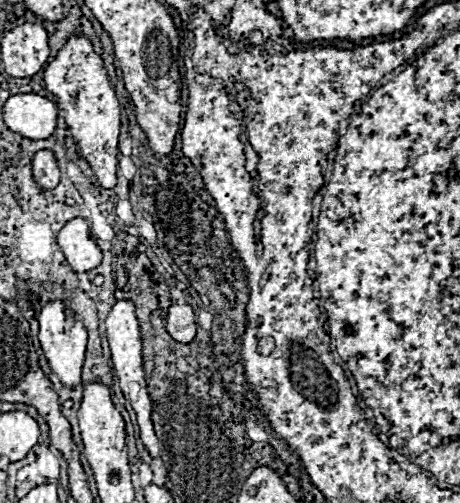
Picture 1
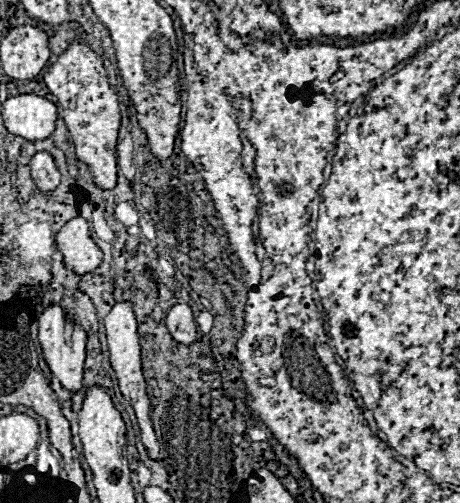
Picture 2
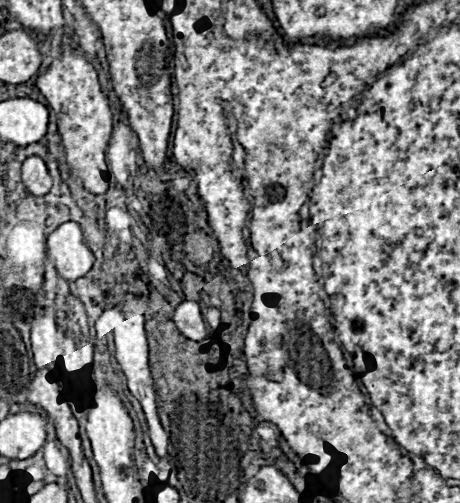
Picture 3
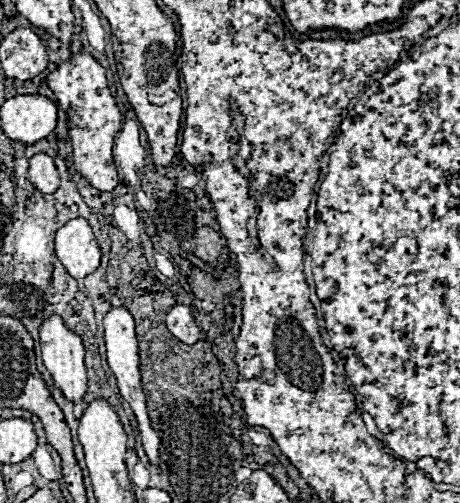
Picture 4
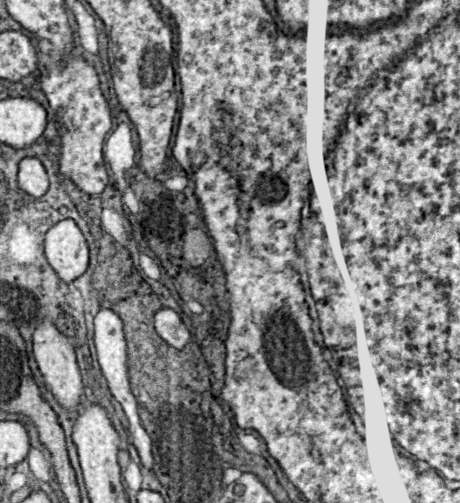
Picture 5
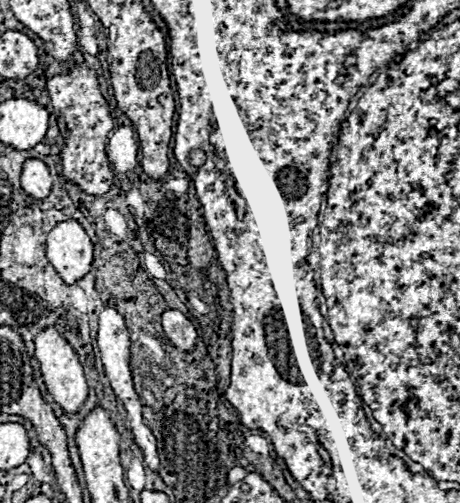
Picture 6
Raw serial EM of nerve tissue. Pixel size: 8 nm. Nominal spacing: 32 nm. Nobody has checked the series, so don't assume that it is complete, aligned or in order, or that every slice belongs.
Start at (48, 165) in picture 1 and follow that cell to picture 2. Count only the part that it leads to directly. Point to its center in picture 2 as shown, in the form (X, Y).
(46, 176)

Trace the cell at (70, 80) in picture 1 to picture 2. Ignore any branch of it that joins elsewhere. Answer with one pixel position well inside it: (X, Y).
(92, 112)

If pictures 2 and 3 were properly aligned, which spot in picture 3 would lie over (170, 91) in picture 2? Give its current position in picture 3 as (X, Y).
(162, 95)

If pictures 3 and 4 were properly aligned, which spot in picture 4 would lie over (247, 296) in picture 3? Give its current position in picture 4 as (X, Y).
(239, 300)

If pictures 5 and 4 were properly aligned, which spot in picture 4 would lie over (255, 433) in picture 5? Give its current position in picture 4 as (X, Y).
(265, 431)

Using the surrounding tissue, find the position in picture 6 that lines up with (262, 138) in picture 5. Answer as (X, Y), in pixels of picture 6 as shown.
(281, 134)

